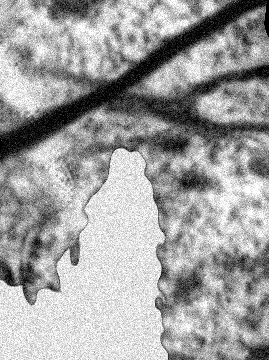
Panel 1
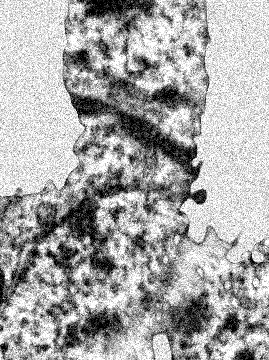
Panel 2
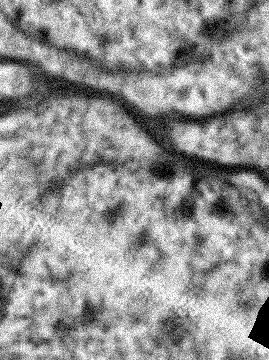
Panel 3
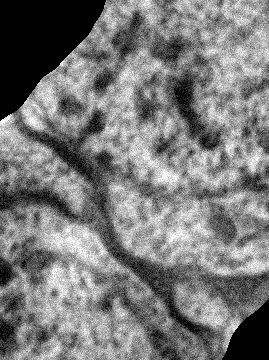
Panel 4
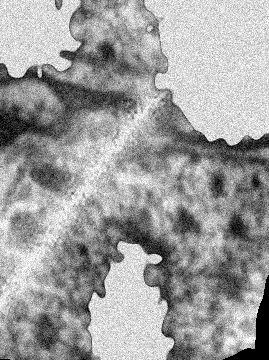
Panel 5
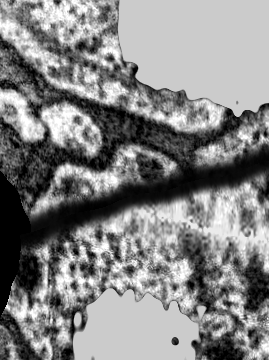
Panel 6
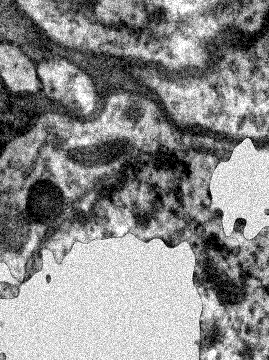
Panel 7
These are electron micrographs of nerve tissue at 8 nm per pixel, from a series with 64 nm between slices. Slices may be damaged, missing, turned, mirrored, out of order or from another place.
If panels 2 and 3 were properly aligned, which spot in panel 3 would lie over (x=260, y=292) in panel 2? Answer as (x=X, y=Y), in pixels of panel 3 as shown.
(x=220, y=284)

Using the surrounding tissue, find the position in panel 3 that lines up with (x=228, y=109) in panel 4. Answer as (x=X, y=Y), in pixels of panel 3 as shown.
(x=98, y=284)

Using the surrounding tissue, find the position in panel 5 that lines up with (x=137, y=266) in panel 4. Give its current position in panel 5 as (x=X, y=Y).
(x=98, y=98)

